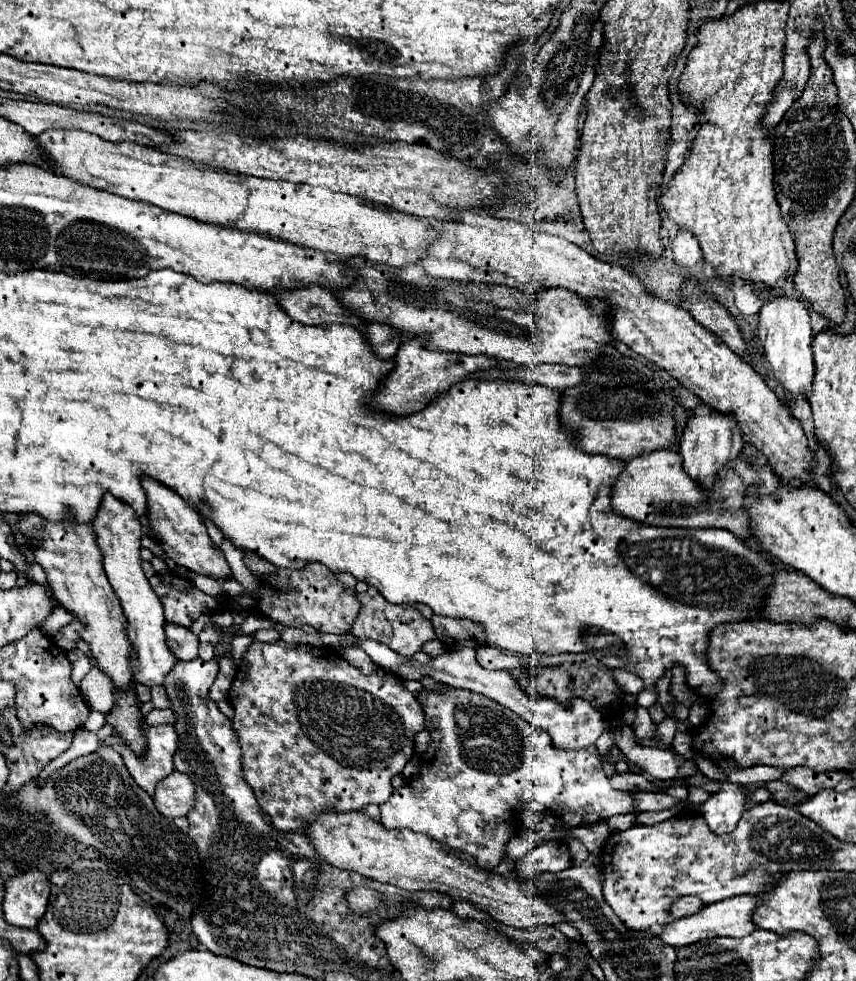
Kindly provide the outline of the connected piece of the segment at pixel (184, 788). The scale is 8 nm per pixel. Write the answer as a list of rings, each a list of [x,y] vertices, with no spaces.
[[[173,770],[167,778],[159,780],[159,784],[155,786],[153,802],[155,808],[167,818],[185,816],[195,802],[193,780],[187,774]]]

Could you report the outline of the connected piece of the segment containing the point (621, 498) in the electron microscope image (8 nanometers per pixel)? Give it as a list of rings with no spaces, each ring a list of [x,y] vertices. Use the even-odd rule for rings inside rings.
[[[745,444],[737,460],[719,472],[719,480],[711,494],[703,494],[701,488],[687,476],[681,466],[679,452],[655,450],[635,456],[625,462],[621,474],[611,486],[611,506],[617,514],[631,518],[639,524],[663,526],[663,528],[725,528],[735,536],[749,538],[749,518],[743,510],[745,490],[755,492],[763,486],[763,494],[771,494],[779,486],[779,478],[767,462],[765,454],[753,444]]]

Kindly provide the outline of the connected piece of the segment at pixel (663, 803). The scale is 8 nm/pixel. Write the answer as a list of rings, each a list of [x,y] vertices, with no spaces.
[[[633,792],[633,802],[635,802],[637,812],[665,810],[665,808],[673,808],[679,804],[677,798],[669,794],[655,794],[655,792]]]

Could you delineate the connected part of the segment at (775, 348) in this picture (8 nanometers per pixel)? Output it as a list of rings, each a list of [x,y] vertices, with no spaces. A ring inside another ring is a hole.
[[[757,284],[755,286],[755,294],[759,298],[765,298],[767,302],[763,304],[761,312],[759,312],[759,340],[763,344],[763,354],[773,370],[773,376],[775,380],[793,396],[809,396],[811,394],[811,384],[813,384],[813,350],[811,350],[811,344],[813,344],[813,330],[809,326],[809,312],[807,312],[807,306],[801,302],[801,300],[795,300],[795,298],[773,298],[771,290],[767,290],[763,284]]]

